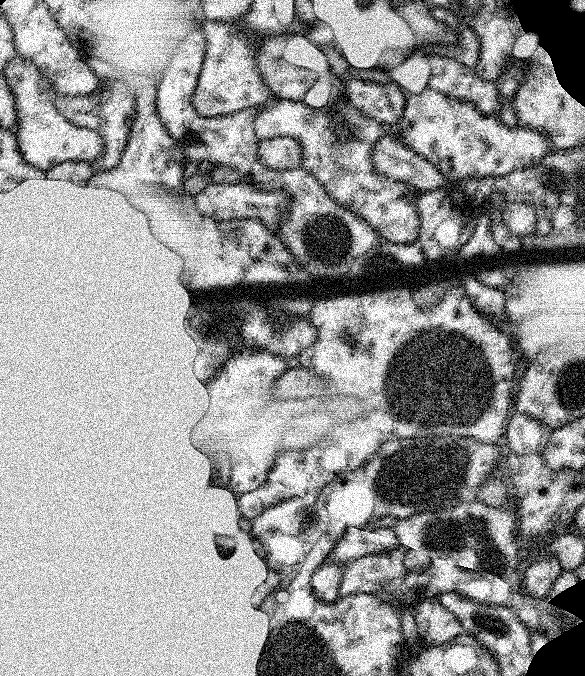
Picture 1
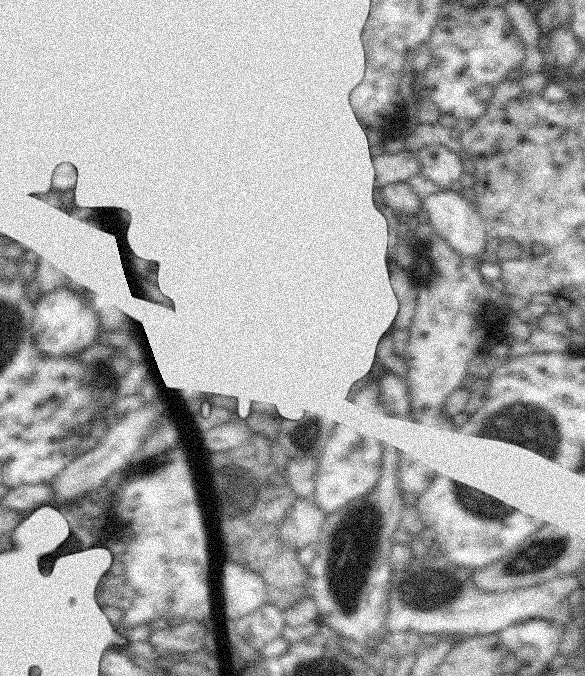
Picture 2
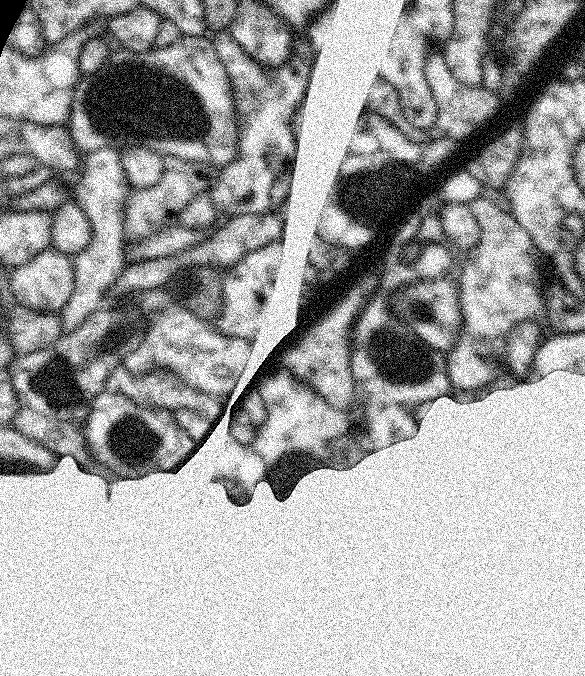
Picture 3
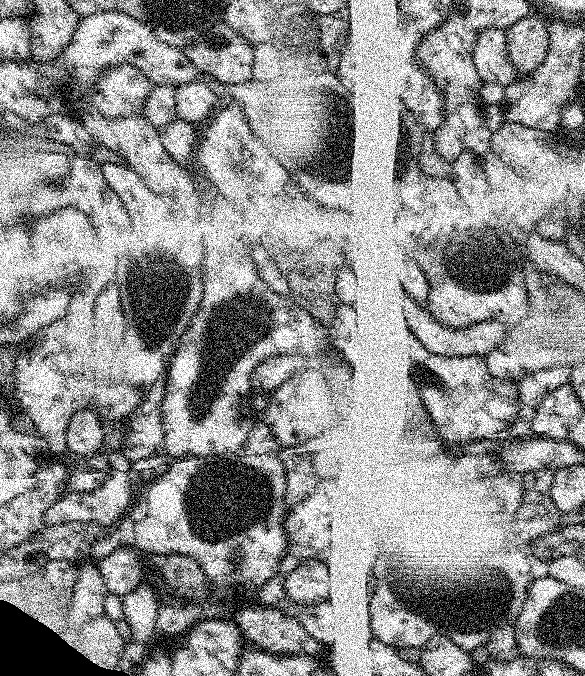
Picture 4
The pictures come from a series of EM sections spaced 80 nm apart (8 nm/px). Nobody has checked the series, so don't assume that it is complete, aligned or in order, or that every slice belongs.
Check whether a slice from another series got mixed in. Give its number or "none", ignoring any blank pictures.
2

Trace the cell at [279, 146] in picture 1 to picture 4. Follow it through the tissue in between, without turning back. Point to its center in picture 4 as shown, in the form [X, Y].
[84, 438]

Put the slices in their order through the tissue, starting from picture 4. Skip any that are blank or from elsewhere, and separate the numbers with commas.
4, 3, 1

